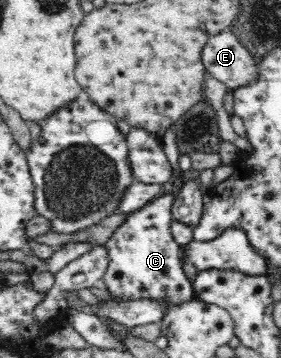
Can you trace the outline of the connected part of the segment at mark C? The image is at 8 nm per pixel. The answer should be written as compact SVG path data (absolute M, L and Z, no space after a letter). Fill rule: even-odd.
M171 193L157 195L139 210L129 213L123 224L104 244L107 255L109 255L109 264L100 285L107 287L111 295L120 299L119 302L125 300L160 300L160 302L168 302L167 314L173 306L183 304L183 302L191 302L195 298L196 293L182 267L181 246L175 242L172 235L171 208L173 200L174 196Z

